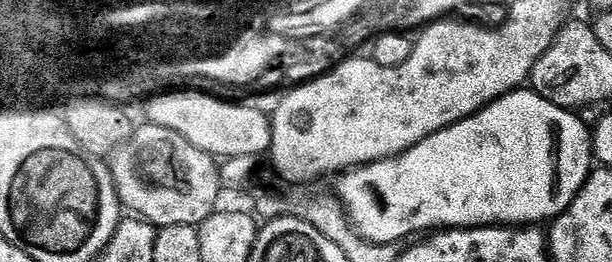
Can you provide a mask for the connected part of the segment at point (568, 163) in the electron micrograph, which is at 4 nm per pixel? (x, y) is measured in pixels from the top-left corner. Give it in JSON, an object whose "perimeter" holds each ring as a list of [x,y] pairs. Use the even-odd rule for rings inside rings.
{"perimeter":[[[533,89],[510,91],[475,115],[424,137],[404,153],[347,170],[338,183],[337,202],[362,238],[383,245],[398,245],[401,239],[435,229],[545,224],[545,219],[553,221],[566,212],[595,162],[591,128],[574,115],[573,110],[552,105]]]}

